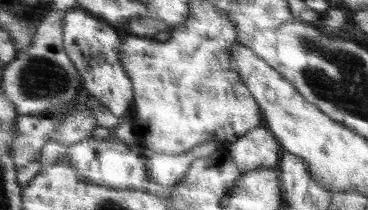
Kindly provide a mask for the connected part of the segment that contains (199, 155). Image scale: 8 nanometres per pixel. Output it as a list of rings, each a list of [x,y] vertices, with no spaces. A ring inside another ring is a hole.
[[[207,141],[207,143],[197,146],[192,151],[182,152],[181,154],[153,155],[148,153],[144,155],[147,175],[153,177],[153,181],[157,185],[166,188],[172,187],[185,177],[187,170],[195,160],[210,157],[214,152],[222,149],[229,149],[230,145],[229,142]]]

